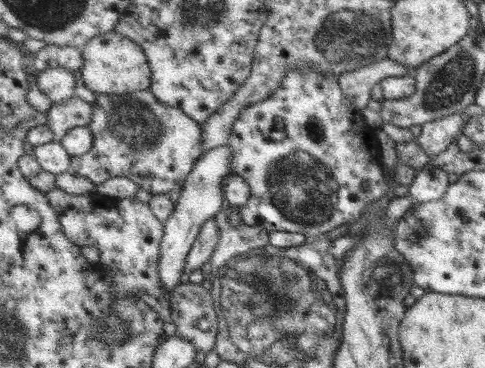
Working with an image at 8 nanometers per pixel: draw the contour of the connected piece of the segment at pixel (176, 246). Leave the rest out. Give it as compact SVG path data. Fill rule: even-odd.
M228 145L203 154L180 190L180 198L176 202L174 212L165 223L165 237L161 243L161 280L165 284L165 291L168 291L164 298L169 298L180 284L179 281L182 279L182 273L185 271L187 258L191 252L190 249L197 242L202 226L209 219L216 219L216 216L228 208L224 185L226 179L232 174L233 150Z

